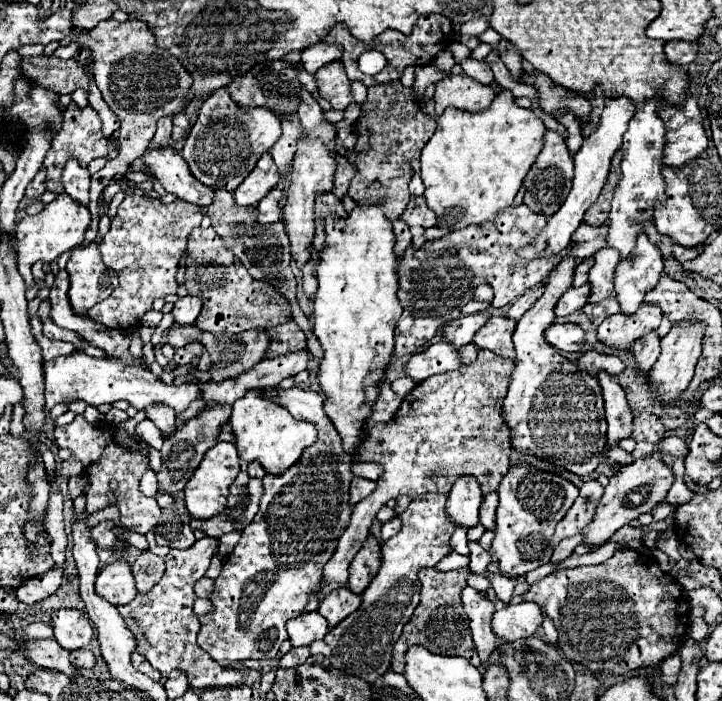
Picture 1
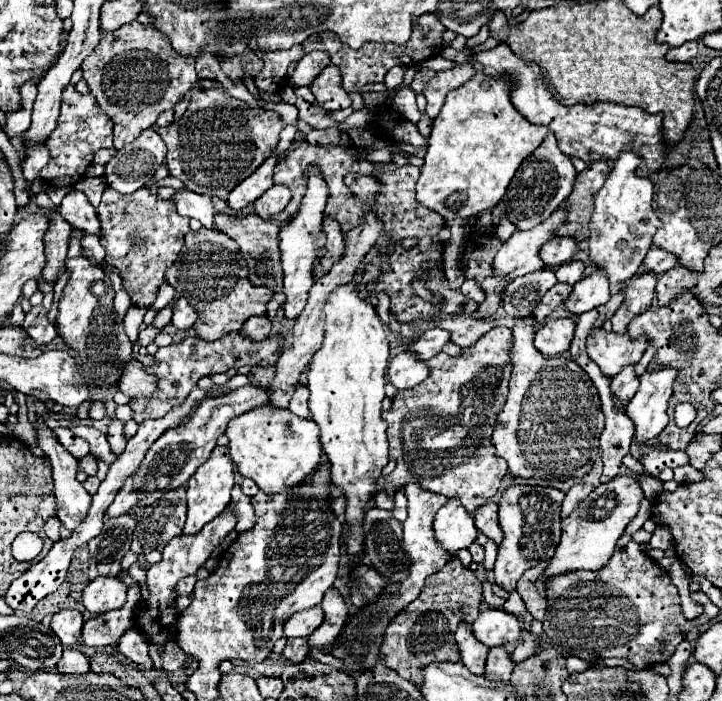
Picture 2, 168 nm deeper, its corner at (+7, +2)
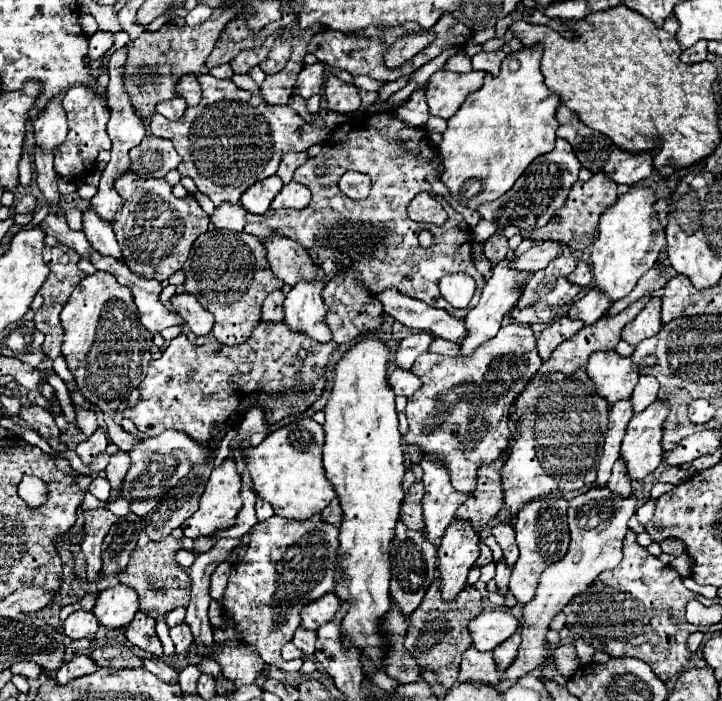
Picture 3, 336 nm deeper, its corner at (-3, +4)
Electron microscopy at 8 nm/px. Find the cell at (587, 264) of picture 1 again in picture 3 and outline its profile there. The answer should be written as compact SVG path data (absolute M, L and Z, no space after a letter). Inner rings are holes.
M578 261L576 269L566 277L570 283L576 283L580 287L588 287L592 283L592 271L590 265L586 261Z

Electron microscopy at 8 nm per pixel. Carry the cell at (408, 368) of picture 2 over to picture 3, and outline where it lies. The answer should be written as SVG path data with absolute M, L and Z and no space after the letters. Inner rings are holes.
M396 367L390 373L388 383L390 383L390 387L394 389L396 395L404 395L404 397L414 395L414 391L422 385L422 381L420 381L418 375L414 375L410 369L402 369L402 367Z

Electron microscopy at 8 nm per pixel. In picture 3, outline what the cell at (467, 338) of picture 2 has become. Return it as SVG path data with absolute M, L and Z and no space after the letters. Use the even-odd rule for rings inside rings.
M388 289L374 297L382 301L384 311L388 315L392 315L396 321L404 323L406 327L430 331L436 337L442 337L442 339L448 339L454 343L464 341L464 337L466 337L464 319L456 319L442 309L422 303L420 299L406 297L402 293L398 293L396 289Z

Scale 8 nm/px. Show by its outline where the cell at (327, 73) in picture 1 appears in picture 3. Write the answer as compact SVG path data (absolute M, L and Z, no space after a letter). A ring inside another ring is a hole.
M328 75L326 87L324 87L324 95L326 95L326 101L328 101L328 109L330 111L354 113L360 107L358 87L344 83L336 75Z

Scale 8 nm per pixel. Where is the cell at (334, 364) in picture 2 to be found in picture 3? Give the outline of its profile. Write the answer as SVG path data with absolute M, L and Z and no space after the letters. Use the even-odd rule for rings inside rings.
M362 333L354 341L354 345L340 357L340 361L334 365L334 377L332 377L332 389L328 403L324 405L326 423L324 423L324 469L326 477L336 489L336 495L340 497L340 505L344 511L344 521L340 525L340 547L338 547L338 575L334 593L350 603L350 609L342 621L342 635L372 659L376 667L382 663L382 649L384 641L378 631L380 617L390 607L390 541L394 537L394 525L398 521L398 513L402 507L404 491L400 489L402 477L404 477L404 451L400 443L400 431L398 431L398 417L396 417L396 403L394 403L394 391L388 385L388 365L394 357L394 351L388 349L386 341L378 337L378 333Z

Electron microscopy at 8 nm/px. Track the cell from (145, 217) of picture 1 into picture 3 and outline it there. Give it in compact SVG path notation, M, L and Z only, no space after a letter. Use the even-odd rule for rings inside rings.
M126 173L116 179L114 187L124 199L124 205L116 211L112 221L124 263L140 277L166 281L172 273L182 269L196 237L208 231L208 215L192 195L184 199L174 197L172 187L164 179L140 179L134 173Z

